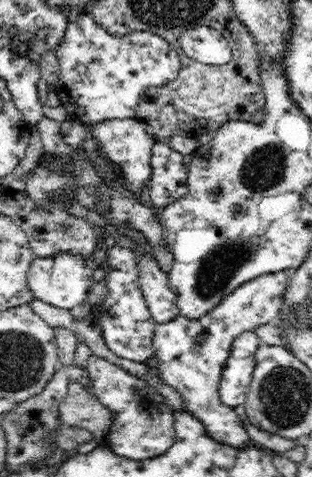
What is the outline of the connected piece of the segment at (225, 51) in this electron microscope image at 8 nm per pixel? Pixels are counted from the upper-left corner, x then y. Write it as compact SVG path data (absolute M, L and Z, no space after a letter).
M199 26L185 30L181 32L177 42L188 60L193 60L198 65L221 66L229 63L232 58L228 40L212 27Z

